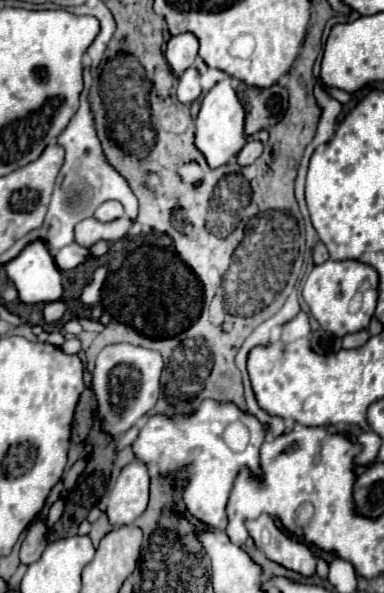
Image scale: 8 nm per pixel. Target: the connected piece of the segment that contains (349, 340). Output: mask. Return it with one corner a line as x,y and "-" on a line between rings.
360,330
360,332
354,332
354,334
348,334
342,338
342,346
344,348
360,348
366,340
368,340
368,332
366,330

